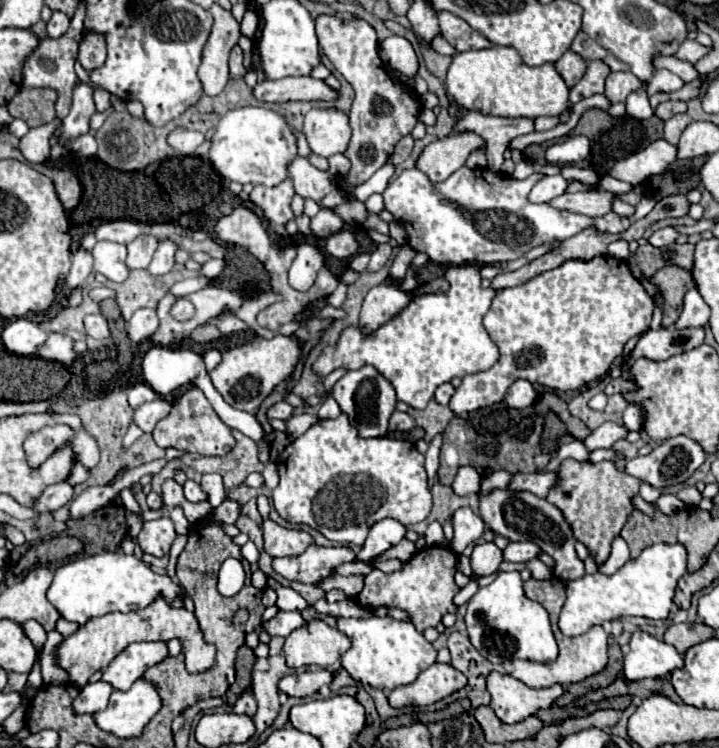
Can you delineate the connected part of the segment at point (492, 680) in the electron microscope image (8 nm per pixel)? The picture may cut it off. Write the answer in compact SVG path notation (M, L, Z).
M492 672L488 676L486 688L492 696L490 706L494 714L506 724L516 724L536 714L542 708L550 708L552 702L560 698L564 692L560 684L534 690L534 688L528 688L520 680L506 676L506 674L498 674L498 672Z

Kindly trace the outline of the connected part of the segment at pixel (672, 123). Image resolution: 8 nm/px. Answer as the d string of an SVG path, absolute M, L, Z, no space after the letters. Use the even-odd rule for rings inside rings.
M674 114L670 120L666 120L664 124L664 138L670 142L670 144L678 144L680 140L680 134L684 132L684 128L692 122L692 118L688 114Z

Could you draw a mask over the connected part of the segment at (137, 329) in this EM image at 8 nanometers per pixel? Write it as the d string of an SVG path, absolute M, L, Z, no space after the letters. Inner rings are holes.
M140 308L140 310L136 310L136 312L132 314L126 332L128 332L130 340L132 340L134 344L138 344L140 340L152 336L152 334L156 332L156 328L158 328L156 310L152 310L152 308Z

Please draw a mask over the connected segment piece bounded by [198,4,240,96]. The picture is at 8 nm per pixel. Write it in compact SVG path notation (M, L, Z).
M212 4L210 14L214 18L214 26L202 52L198 76L204 84L204 94L216 96L228 84L228 56L240 40L240 24L232 12L224 10L220 4Z

